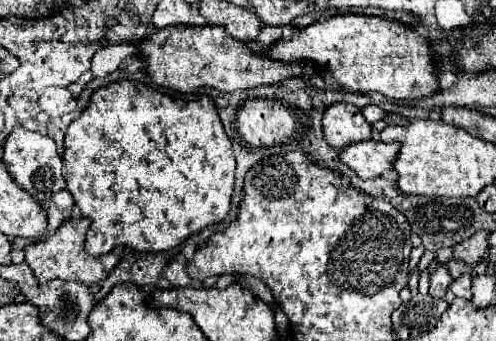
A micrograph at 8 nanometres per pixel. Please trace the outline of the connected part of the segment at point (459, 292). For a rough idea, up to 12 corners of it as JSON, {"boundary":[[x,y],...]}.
{"boundary":[[461,275],[449,289],[455,297],[471,299],[471,275]]}

